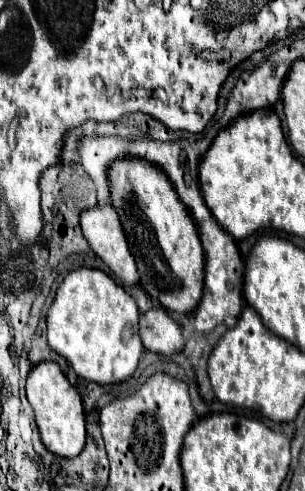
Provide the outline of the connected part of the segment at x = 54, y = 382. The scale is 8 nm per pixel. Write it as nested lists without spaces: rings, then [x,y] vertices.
[[[40,362],[36,364],[26,380],[26,396],[34,408],[36,424],[40,430],[42,444],[56,456],[74,458],[82,452],[86,442],[86,420],[80,394],[70,386],[68,378],[62,374],[58,364]]]

